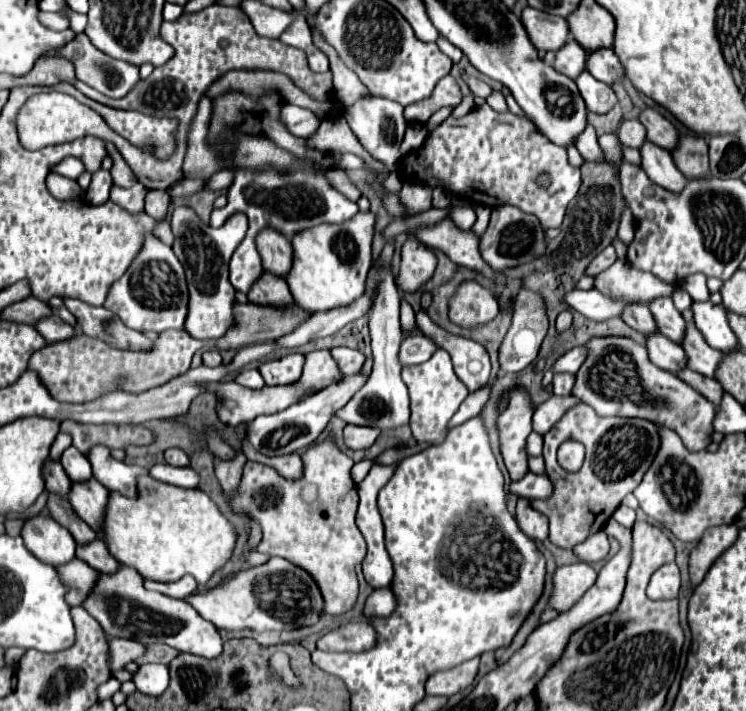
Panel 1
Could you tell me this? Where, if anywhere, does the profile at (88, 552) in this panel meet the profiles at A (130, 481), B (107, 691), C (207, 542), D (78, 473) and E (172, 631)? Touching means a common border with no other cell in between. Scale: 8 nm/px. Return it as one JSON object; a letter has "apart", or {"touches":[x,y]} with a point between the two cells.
{"A":"apart","B":"apart","C":{"touches":[111,552]},"D":"apart","E":{"touches":[112,572]}}

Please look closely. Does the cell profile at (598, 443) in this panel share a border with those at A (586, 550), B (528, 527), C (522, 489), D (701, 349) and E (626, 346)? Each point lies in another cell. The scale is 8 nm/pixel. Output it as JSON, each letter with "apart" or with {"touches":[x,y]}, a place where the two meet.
{"A":{"touches":[587,538]},"B":{"touches":[543,514]},"C":{"touches":[552,489]},"D":"apart","E":{"touches":[617,415]}}

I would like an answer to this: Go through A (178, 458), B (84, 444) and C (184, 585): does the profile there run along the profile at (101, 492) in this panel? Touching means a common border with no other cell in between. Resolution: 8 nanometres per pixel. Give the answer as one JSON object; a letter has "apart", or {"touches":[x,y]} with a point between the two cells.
{"A":"apart","B":"apart","C":"apart"}

